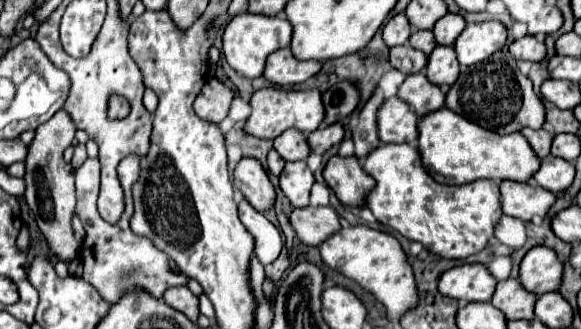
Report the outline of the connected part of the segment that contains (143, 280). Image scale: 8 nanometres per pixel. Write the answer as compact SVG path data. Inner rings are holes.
M127 156L119 164L119 180L125 190L125 214L117 224L107 224L97 212L97 194L99 194L99 160L87 158L87 162L75 170L75 188L77 188L77 216L83 222L83 228L87 232L83 246L81 246L81 262L83 262L83 280L93 284L107 302L115 304L123 290L131 294L131 290L147 290L153 298L161 298L163 292L175 284L185 284L185 276L171 274L169 268L169 256L163 254L149 238L137 236L131 226L131 214L133 214L133 198L131 198L131 186L139 180L139 158Z

